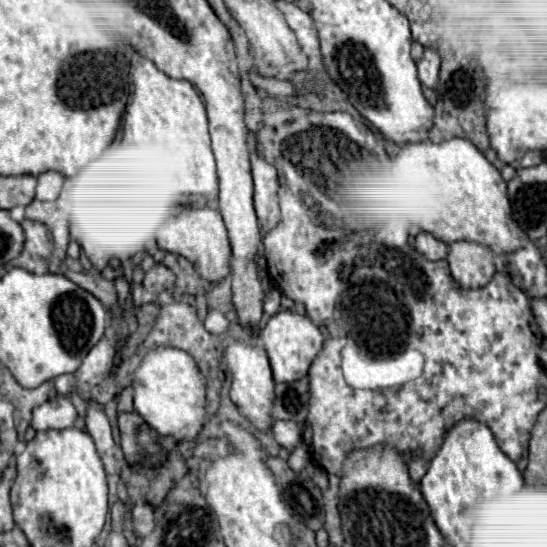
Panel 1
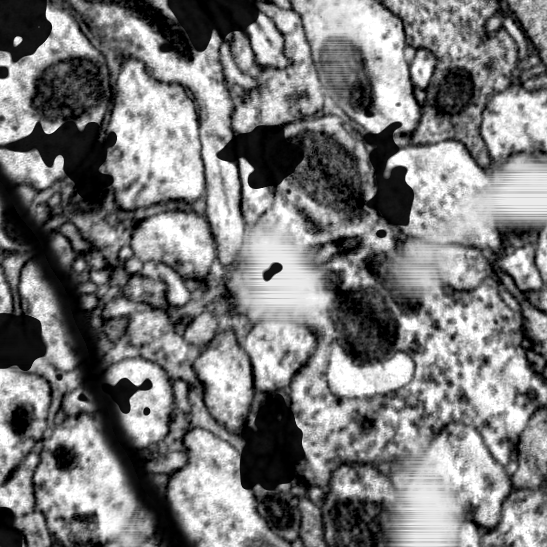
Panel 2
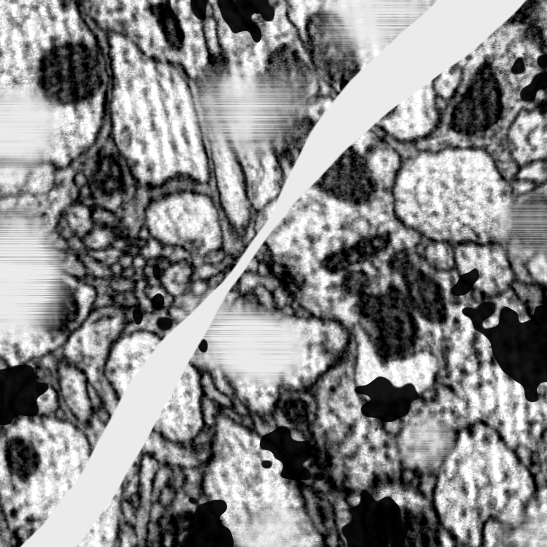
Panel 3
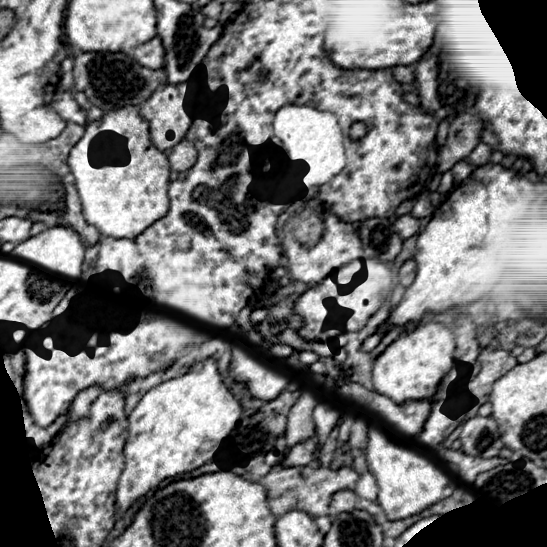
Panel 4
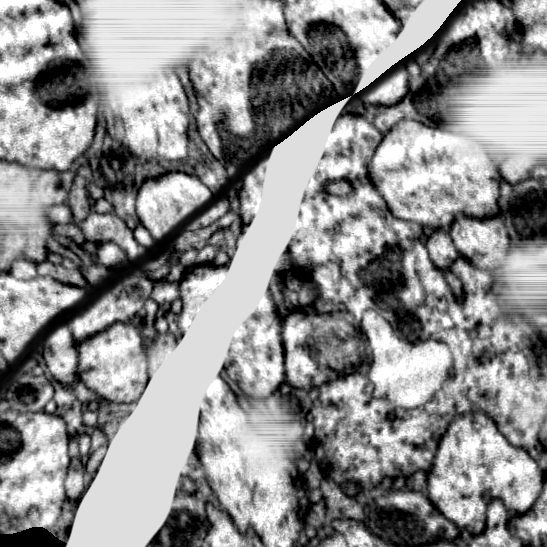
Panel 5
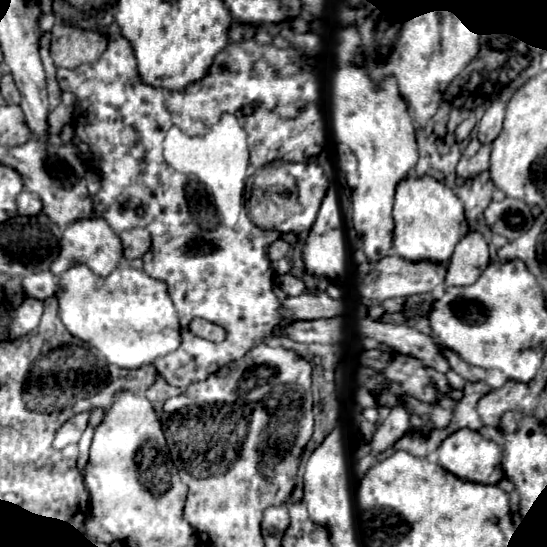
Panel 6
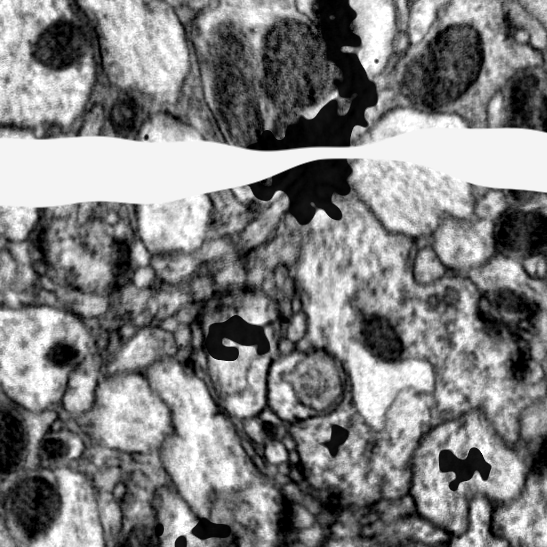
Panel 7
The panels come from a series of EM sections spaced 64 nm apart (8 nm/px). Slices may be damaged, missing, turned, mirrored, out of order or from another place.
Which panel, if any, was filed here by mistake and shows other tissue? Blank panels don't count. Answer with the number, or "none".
none

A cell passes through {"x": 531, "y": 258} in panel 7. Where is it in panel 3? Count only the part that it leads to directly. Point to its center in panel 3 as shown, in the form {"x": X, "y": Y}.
{"x": 543, "y": 269}

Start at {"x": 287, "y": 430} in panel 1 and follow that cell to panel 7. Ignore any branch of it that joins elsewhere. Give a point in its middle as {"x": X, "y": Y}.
{"x": 275, "y": 454}

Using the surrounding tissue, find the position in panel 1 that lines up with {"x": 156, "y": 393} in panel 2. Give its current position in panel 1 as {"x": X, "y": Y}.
{"x": 184, "y": 379}

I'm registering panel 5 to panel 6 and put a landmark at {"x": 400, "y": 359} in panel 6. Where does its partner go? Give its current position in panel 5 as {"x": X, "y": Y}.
{"x": 102, "y": 259}

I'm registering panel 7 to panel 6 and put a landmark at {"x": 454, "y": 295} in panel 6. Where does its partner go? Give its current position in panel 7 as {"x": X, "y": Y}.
{"x": 82, "y": 364}

